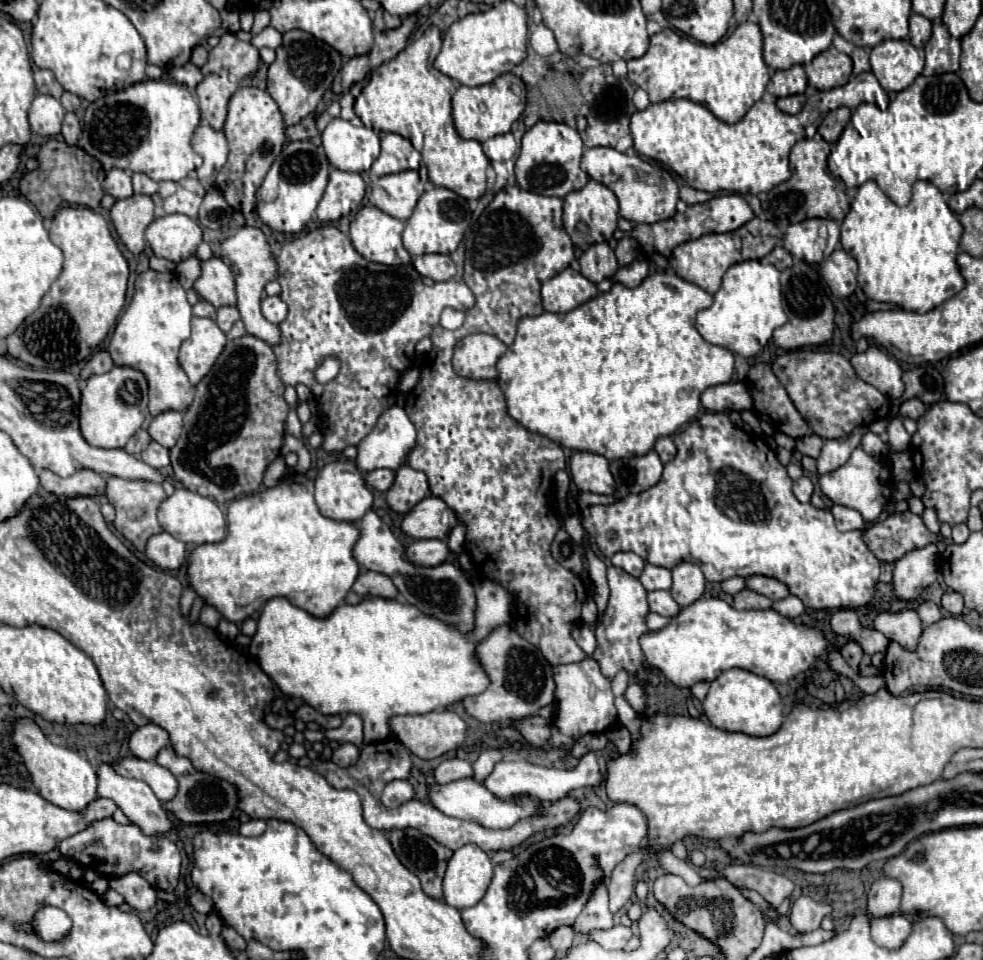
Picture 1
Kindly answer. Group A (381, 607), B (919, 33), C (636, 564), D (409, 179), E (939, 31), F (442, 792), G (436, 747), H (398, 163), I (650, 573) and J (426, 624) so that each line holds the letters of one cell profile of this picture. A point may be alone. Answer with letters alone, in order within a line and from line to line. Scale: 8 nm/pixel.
A J
B
C
D
E
F
G
H
I

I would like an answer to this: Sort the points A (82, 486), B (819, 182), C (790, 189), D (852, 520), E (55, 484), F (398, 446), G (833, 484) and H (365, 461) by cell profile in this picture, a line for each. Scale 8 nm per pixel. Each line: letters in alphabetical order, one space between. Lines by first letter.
A E
B C
D
F H
G

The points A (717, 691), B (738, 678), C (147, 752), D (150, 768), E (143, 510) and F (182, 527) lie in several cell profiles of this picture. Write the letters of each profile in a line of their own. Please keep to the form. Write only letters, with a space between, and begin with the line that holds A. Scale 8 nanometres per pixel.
A B
C
D
E
F

